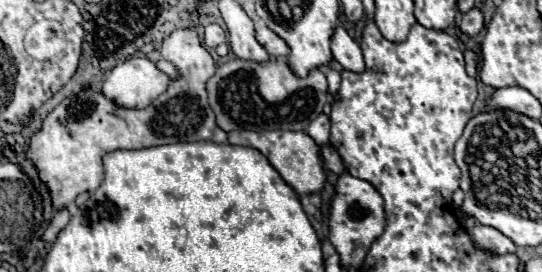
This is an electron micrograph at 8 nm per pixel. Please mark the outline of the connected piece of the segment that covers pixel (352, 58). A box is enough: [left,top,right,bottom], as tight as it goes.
[332,28,364,72]

